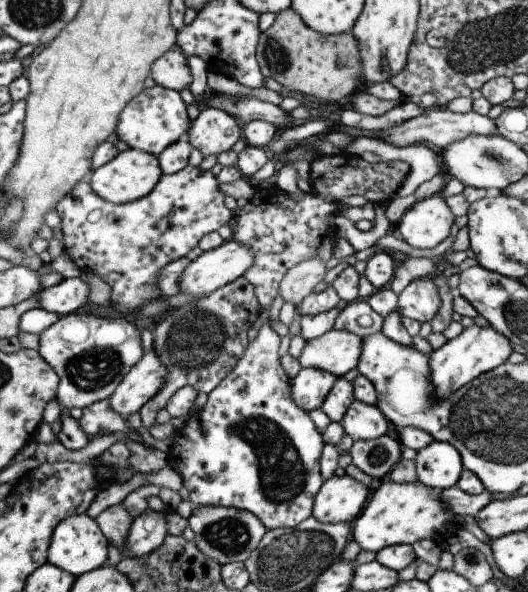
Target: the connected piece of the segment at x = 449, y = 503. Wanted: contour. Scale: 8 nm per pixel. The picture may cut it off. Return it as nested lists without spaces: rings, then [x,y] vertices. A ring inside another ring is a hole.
[[[455,486],[438,491],[439,498],[449,510],[458,517],[471,516],[474,518],[488,503],[492,501],[492,494],[483,490],[477,495],[469,495],[459,491]]]

